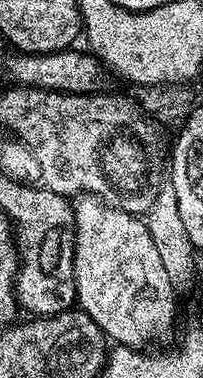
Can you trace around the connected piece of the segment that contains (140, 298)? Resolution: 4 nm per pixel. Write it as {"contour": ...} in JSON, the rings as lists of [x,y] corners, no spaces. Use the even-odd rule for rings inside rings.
{"contour":[[[82,195],[73,202],[74,207],[74,291],[77,304],[82,312],[87,313],[90,318],[99,325],[111,342],[118,345],[126,345],[130,348],[147,348],[152,341],[164,338],[174,327],[176,321],[176,297],[177,290],[172,287],[168,271],[164,268],[164,261],[161,259],[152,235],[148,234],[147,225],[143,218],[137,214],[120,211],[116,207],[106,205],[99,197]]]}

